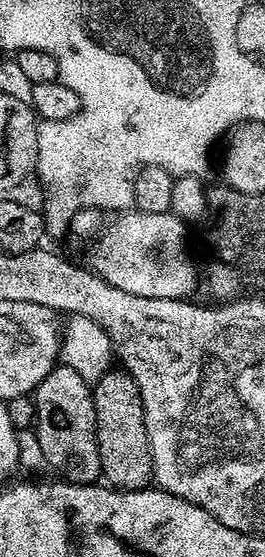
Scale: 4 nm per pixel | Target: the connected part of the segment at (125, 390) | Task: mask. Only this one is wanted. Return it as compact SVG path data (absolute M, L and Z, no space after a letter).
M112 367L94 382L95 438L99 444L102 476L106 484L116 489L146 489L152 484L151 444L145 431L143 400L130 373L122 367Z

